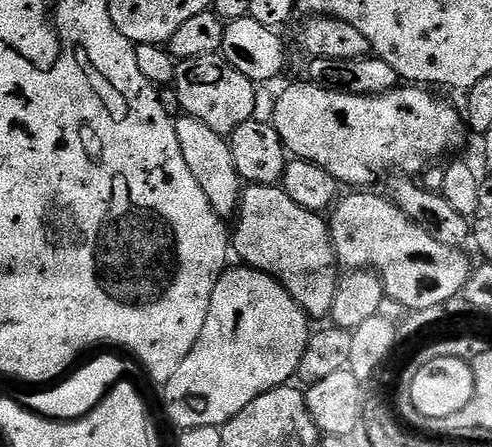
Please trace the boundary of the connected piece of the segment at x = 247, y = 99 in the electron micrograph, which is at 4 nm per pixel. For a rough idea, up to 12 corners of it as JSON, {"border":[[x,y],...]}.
{"border":[[219,52],[177,61],[183,113],[231,136],[257,83]]}

